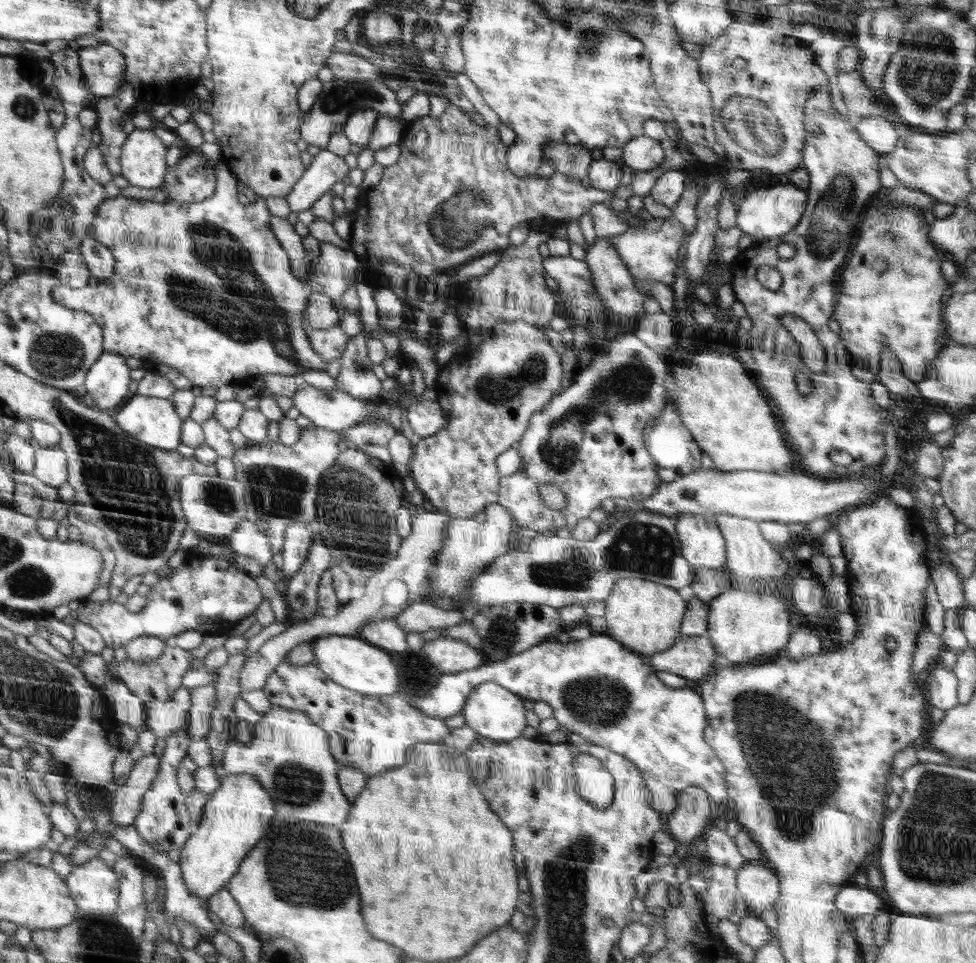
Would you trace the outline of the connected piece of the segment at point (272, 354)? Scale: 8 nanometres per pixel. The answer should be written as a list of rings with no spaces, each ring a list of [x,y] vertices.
[[[221,164],[216,170],[214,194],[200,202],[189,202],[189,204],[186,204],[166,200],[165,203],[160,203],[123,196],[102,201],[98,205],[89,236],[110,249],[112,256],[115,258],[113,274],[100,281],[96,286],[88,286],[86,288],[70,288],[58,282],[53,290],[54,303],[60,303],[64,307],[70,307],[72,310],[84,310],[93,314],[104,331],[105,352],[141,358],[143,360],[149,359],[156,363],[171,366],[172,369],[177,369],[183,375],[186,375],[186,378],[192,381],[193,386],[197,387],[220,387],[233,383],[246,383],[252,377],[262,374],[279,373],[298,377],[300,376],[299,374],[304,374],[308,370],[325,370],[326,363],[312,348],[308,330],[304,324],[304,314],[309,304],[308,297],[314,293],[324,292],[334,302],[339,303],[349,286],[357,281],[355,275],[361,264],[358,260],[358,255],[351,250],[341,249],[333,244],[323,242],[320,244],[319,255],[315,263],[312,263],[312,260],[310,260],[309,279],[301,281],[291,269],[288,253],[282,248],[281,242],[278,242],[278,239],[274,236],[270,226],[271,214],[270,211],[267,211],[265,198],[262,195],[258,195],[258,200],[248,206],[240,203],[238,201],[237,182],[237,176]]]

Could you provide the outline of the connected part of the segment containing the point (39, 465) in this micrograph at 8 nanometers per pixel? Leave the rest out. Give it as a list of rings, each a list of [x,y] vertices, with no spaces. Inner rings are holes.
[[[58,445],[34,450],[34,467],[31,473],[38,479],[58,488],[68,481],[68,455]]]

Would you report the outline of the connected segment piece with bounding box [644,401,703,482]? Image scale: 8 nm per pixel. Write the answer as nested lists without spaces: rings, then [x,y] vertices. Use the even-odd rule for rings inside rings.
[[[667,401],[667,405],[657,418],[658,424],[654,430],[644,432],[644,444],[646,450],[657,464],[658,476],[664,482],[670,482],[681,476],[686,476],[701,468],[700,458],[701,448],[696,444],[692,433],[684,426],[680,418],[677,406],[672,401]]]

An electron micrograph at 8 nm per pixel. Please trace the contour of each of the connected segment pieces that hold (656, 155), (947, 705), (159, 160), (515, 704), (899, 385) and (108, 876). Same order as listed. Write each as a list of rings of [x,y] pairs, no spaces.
[[[640,136],[627,142],[622,148],[621,164],[632,170],[650,171],[664,162],[664,149],[659,141]]]
[[[939,665],[924,677],[928,682],[929,704],[945,711],[959,704],[957,699],[958,679],[953,669]]]
[[[135,128],[121,151],[121,176],[140,188],[157,188],[168,172],[167,146],[152,129]]]
[[[495,682],[478,685],[469,694],[460,714],[464,716],[465,724],[473,728],[479,736],[496,742],[513,741],[522,735],[527,726],[526,709],[522,704],[522,698]]]
[[[881,348],[879,365],[880,369],[876,380],[884,384],[890,392],[898,394],[906,392],[906,398],[918,396],[918,384],[906,378],[901,369],[900,361],[896,358],[891,348]]]
[[[100,857],[73,867],[66,882],[85,914],[114,915],[118,906],[118,880]]]

